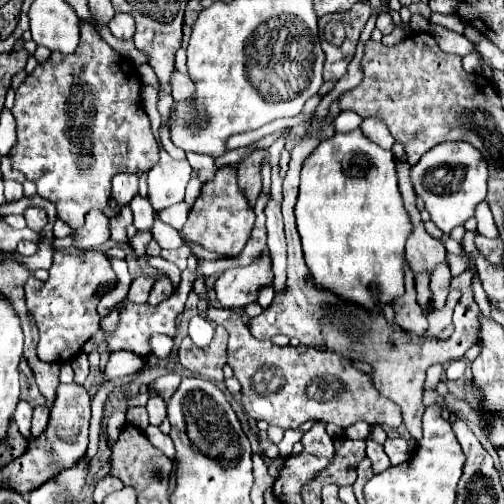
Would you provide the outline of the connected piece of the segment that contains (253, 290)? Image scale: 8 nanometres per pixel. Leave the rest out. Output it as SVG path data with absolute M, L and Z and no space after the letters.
M268 247L264 248L261 255L259 261L248 267L234 267L224 271L222 277L216 281L216 299L224 309L240 309L242 305L256 301L258 289L262 285L273 283L274 275Z

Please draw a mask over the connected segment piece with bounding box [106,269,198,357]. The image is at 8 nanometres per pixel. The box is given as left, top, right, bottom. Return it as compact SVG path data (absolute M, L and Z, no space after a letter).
M184 271L182 273L182 279L180 279L180 285L174 289L174 293L158 303L158 305L148 305L148 303L142 303L142 305L136 305L136 303L128 303L124 309L122 309L122 315L120 315L120 325L118 325L118 331L114 331L112 337L106 339L108 343L108 351L120 351L120 349L126 349L126 351L134 351L142 357L148 355L150 351L150 345L148 345L148 339L154 335L154 333L164 333L164 335L170 335L170 337L176 337L176 315L184 309L184 303L186 303L186 297L188 293L192 291L192 281L196 279L198 275L192 273L192 271Z

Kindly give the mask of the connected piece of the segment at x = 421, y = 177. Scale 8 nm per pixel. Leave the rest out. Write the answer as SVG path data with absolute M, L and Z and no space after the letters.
M464 141L440 143L426 151L416 165L412 165L410 179L416 195L424 201L424 209L430 213L430 221L448 235L454 227L464 225L474 215L474 207L484 201L488 163L480 151Z

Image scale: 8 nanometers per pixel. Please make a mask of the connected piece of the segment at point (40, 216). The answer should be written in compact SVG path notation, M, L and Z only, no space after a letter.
M28 207L24 211L24 219L26 219L28 227L34 229L34 231L42 231L46 227L46 223L48 223L48 215L40 207Z

